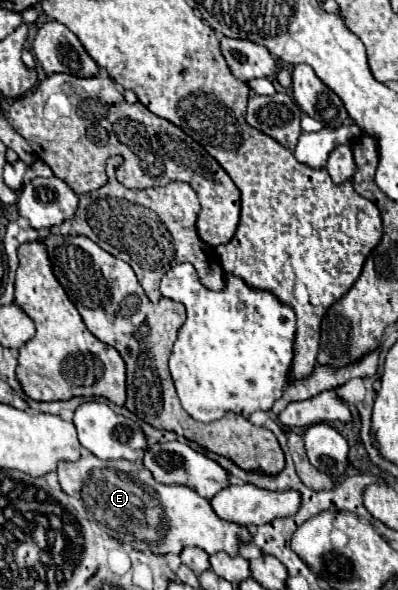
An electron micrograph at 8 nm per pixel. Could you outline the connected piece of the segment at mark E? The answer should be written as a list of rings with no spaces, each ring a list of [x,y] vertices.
[[[82,451],[82,457],[78,461],[60,461],[58,463],[58,483],[62,491],[70,497],[76,497],[84,503],[84,509],[88,513],[88,519],[96,523],[104,533],[116,537],[120,543],[128,543],[136,551],[146,551],[146,547],[152,553],[180,553],[184,547],[200,547],[208,555],[226,551],[238,555],[238,545],[248,541],[250,533],[246,527],[240,527],[236,523],[220,521],[216,513],[212,513],[212,507],[208,505],[208,499],[200,497],[194,489],[188,489],[184,485],[162,485],[156,483],[154,477],[138,463],[132,461],[100,461],[98,457],[92,457],[92,453]]]

